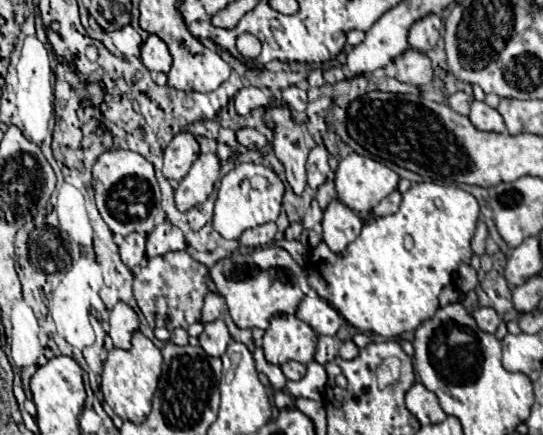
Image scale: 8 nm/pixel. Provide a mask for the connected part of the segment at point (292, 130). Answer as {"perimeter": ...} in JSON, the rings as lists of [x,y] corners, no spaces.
{"perimeter":[[[268,107],[264,113],[264,119],[272,123],[272,129],[276,133],[274,137],[274,151],[276,157],[286,167],[286,179],[296,195],[302,195],[306,187],[306,171],[304,163],[308,157],[308,147],[304,141],[304,131],[298,123],[294,123],[290,111],[286,107]]]}

